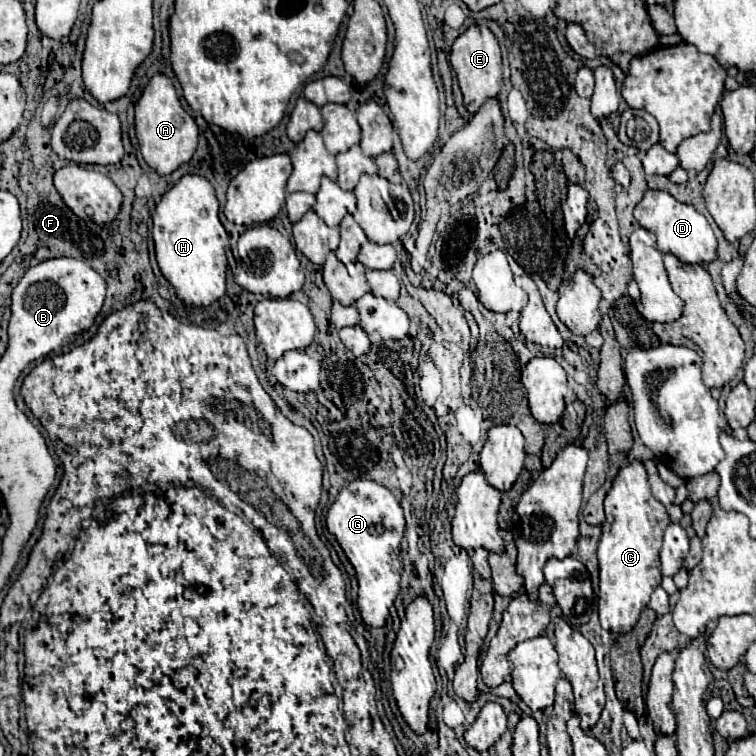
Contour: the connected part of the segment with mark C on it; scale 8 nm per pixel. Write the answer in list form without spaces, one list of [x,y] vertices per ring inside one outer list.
[[[630,462],[624,466],[612,482],[606,494],[604,510],[606,522],[602,524],[602,538],[598,544],[600,562],[600,590],[598,590],[598,612],[604,630],[626,634],[634,628],[642,608],[650,602],[650,594],[660,586],[660,544],[656,542],[656,530],[648,518],[650,502],[648,474],[642,462]]]

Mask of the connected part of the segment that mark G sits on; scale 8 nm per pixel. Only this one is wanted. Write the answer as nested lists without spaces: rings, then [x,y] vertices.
[[[354,480],[340,490],[326,514],[326,526],[336,536],[358,576],[358,610],[368,626],[382,628],[390,606],[400,592],[400,540],[404,536],[404,514],[398,498],[374,480]]]

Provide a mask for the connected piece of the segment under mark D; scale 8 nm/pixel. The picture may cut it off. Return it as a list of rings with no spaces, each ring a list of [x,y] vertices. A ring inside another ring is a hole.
[[[648,190],[642,198],[642,202],[636,206],[634,216],[642,228],[656,234],[656,246],[660,252],[674,254],[678,260],[682,260],[686,264],[704,266],[704,264],[710,264],[710,260],[716,260],[718,240],[716,240],[708,220],[694,206],[678,202],[668,192]]]

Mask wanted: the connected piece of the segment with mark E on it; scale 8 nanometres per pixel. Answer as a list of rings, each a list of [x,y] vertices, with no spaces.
[[[472,24],[466,32],[462,32],[452,44],[450,64],[456,72],[460,90],[464,94],[464,104],[470,114],[474,114],[488,98],[498,96],[502,86],[502,56],[500,56],[498,40],[490,28]]]

